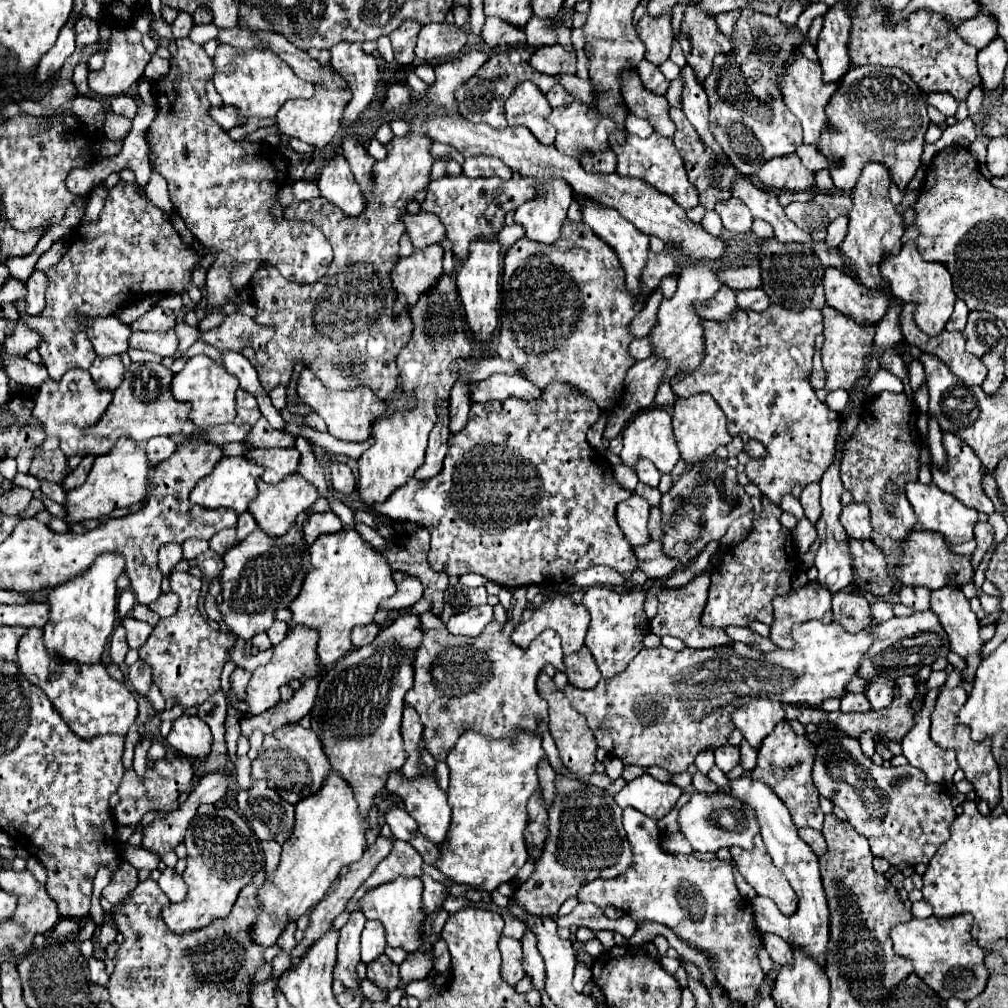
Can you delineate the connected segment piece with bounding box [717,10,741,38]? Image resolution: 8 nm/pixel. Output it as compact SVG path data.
M733 10L733 12L723 12L717 16L717 24L719 28L723 30L723 34L727 34L727 38L731 36L731 30L733 30L733 24L737 22L737 18L741 16L739 10Z

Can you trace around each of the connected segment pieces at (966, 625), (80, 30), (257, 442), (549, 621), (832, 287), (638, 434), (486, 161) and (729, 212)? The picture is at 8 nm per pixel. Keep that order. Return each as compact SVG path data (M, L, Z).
M943 586L933 590L931 610L947 632L953 652L957 652L961 658L981 652L983 640L979 638L979 620L959 586Z
M79 18L79 22L75 22L75 38L77 38L77 46L87 46L87 44L95 44L99 42L99 24L91 18Z
M261 416L259 422L251 428L247 438L243 440L243 444L247 446L247 452L251 448L293 448L295 438L291 434L287 434L287 432L273 430L269 426L269 422Z
M557 596L533 610L531 620L513 630L511 640L517 646L527 648L533 638L537 638L545 628L551 628L561 636L563 652L571 654L581 650L589 622L590 615L583 604L575 604L571 596Z
M825 268L823 286L827 306L855 318L855 322L861 326L877 326L895 300L891 292L885 294L859 286L853 278L835 268Z
M651 408L643 410L643 414L637 414L623 430L623 450L619 456L625 466L633 466L639 458L647 458L655 464L659 472L671 472L673 466L679 462L679 450L675 446L675 436L671 428L671 414L663 408Z
M474 156L464 161L463 174L469 178L479 176L499 176L502 180L509 180L513 176L511 168L505 162L491 156Z
M737 198L731 200L723 200L715 206L715 212L721 216L723 226L735 234L745 234L751 232L751 212L747 210L747 206L743 202L739 202Z

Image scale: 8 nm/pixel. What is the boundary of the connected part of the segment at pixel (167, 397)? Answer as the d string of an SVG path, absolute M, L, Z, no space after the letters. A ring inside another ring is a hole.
M133 362L125 370L121 386L115 388L113 400L105 410L103 418L95 424L95 428L101 432L123 428L133 436L135 442L147 442L149 438L155 436L179 434L183 422L189 416L189 406L185 402L175 402L175 398L171 398L171 390L169 390L171 378L173 378L171 370L167 370L163 364Z

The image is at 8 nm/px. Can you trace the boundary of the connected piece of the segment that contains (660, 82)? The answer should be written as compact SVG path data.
M643 60L643 62L639 64L639 70L637 70L637 74L639 74L639 78L641 78L643 86L645 86L647 90L651 90L653 94L659 94L659 96L663 96L663 94L667 92L667 88L669 88L669 82L665 80L665 76L659 72L659 68L657 68L657 66L651 66L651 62Z

